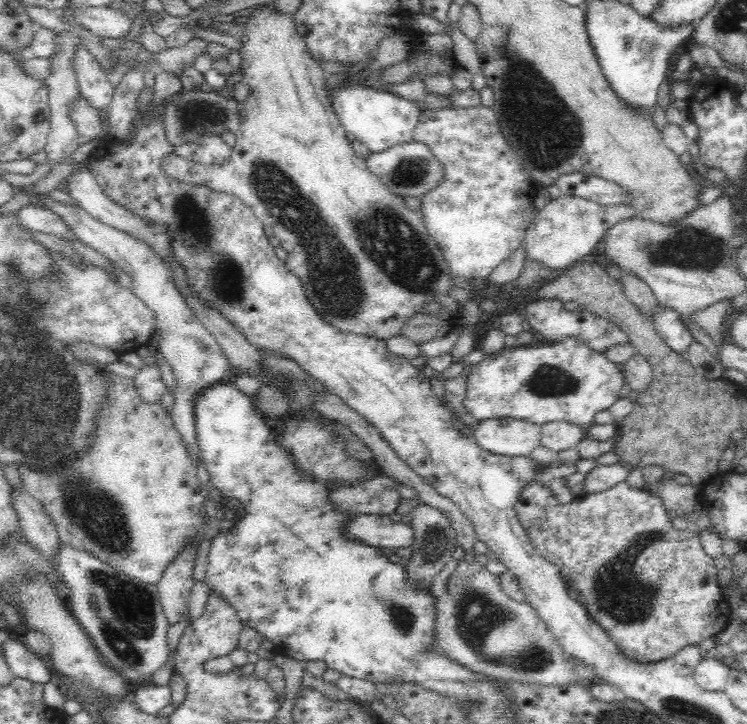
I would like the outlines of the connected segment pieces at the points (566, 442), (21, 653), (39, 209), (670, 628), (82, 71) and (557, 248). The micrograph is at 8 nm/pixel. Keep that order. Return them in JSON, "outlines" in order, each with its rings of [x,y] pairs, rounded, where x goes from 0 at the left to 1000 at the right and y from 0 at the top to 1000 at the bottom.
{"outlines":[[[[739,581],[724,588],[723,613],[743,626],[770,619],[782,602],[783,591],[758,581]]],[[[15,883],[1,891],[8,916],[20,935],[41,939],[47,943],[64,945],[70,928],[59,917],[54,906],[43,902],[32,890]]],[[[43,279],[31,285],[23,293],[23,297],[31,312],[40,319],[67,323],[86,333],[99,333],[102,330],[83,300],[60,285],[50,285],[48,280]]],[[[720,664],[700,671],[693,691],[688,698],[693,721],[703,729],[704,738],[719,760],[734,776],[743,779],[750,787],[754,801],[760,811],[766,811],[779,825],[779,833],[787,849],[801,860],[814,876],[819,888],[838,906],[854,914],[881,914],[889,909],[897,909],[925,891],[937,891],[941,884],[957,883],[959,878],[976,862],[979,844],[976,833],[971,829],[963,805],[960,804],[960,786],[956,782],[956,772],[942,761],[934,738],[928,732],[905,731],[900,725],[901,710],[892,704],[886,689],[874,684],[865,674],[849,674],[838,666],[830,666],[825,671],[806,680],[782,681],[759,695],[747,695],[746,686],[739,682],[739,675]]],[[[104,62],[99,68],[98,95],[111,135],[131,153],[146,151],[153,133],[153,119],[142,108],[142,99],[131,81],[114,62]]],[[[751,268],[715,296],[701,331],[704,356],[724,362],[739,373],[759,372],[778,362],[779,354],[787,354],[818,314],[830,304],[849,300],[849,294],[850,290],[835,280],[806,283],[783,273]]]]}

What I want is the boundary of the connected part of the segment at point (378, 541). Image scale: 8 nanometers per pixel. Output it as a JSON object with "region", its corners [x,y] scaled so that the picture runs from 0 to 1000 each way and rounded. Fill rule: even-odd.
{"region":[[[503,710],[475,711],[463,724],[463,742],[511,757],[541,757],[554,749],[554,728],[544,717]]]}

